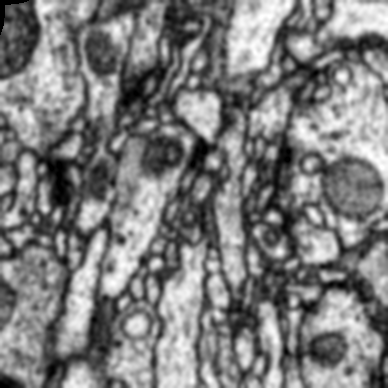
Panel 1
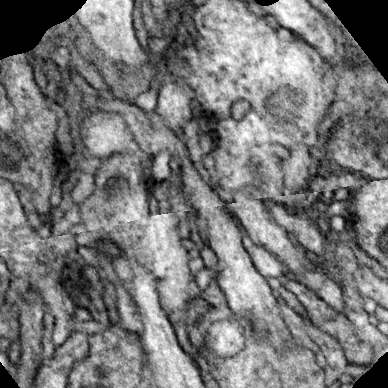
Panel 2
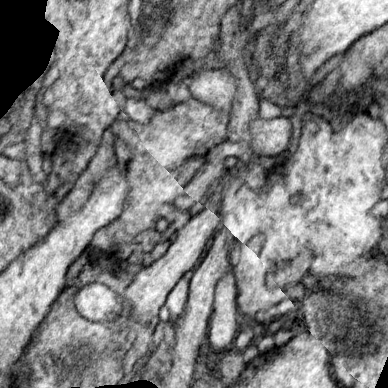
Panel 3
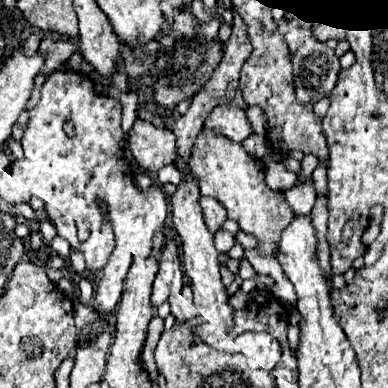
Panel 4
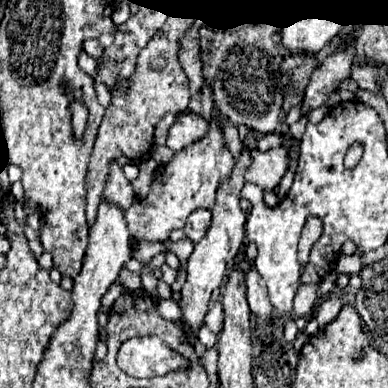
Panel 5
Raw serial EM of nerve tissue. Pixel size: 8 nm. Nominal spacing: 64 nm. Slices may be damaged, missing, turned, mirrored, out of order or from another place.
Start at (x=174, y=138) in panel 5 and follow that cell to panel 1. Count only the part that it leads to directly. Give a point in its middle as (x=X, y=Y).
(x=205, y=112)

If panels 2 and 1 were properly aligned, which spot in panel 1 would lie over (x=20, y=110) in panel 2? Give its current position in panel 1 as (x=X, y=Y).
(x=137, y=30)

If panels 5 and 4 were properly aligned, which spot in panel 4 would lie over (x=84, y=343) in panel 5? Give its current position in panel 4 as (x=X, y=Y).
(x=313, y=344)

